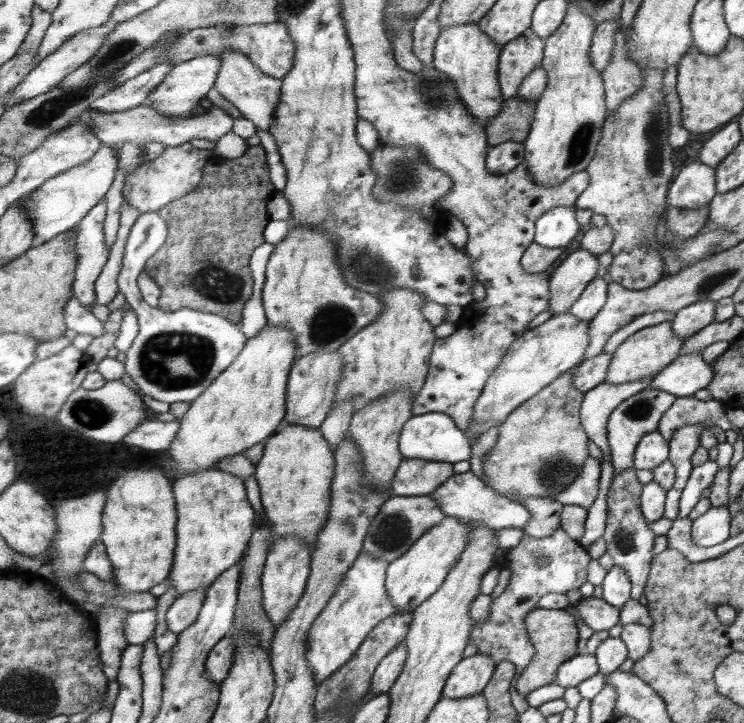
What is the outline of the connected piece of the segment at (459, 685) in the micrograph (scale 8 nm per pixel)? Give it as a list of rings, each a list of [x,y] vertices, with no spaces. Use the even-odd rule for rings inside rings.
[[[475,654],[467,657],[455,668],[445,688],[444,697],[466,698],[483,693],[498,668],[494,656]]]

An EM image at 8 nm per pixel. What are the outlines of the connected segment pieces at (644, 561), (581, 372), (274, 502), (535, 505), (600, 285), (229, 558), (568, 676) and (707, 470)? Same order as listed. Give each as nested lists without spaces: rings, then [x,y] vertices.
[[[634,468],[615,472],[608,490],[606,527],[602,539],[606,541],[606,552],[620,570],[627,572],[631,580],[631,598],[638,600],[644,592],[649,570],[654,558],[654,544],[657,536],[650,530],[650,524],[644,519],[641,510],[643,485],[636,476]]]
[[[602,352],[598,356],[594,356],[594,358],[582,360],[573,372],[571,378],[573,385],[580,389],[580,392],[585,393],[604,382],[608,367],[611,365],[612,355]]]
[[[303,424],[287,425],[282,432],[276,432],[267,440],[264,458],[257,464],[255,472],[262,488],[262,497],[268,519],[274,525],[277,536],[295,534],[300,539],[316,546],[318,536],[330,521],[332,509],[332,486],[337,473],[337,456],[322,428],[304,426]]]
[[[534,497],[518,500],[522,507],[528,509],[532,518],[526,528],[526,535],[532,538],[546,538],[561,527],[563,505],[552,497]]]
[[[595,277],[586,285],[569,311],[581,321],[590,322],[606,301],[607,283],[603,279]]]
[[[209,468],[196,475],[184,476],[175,482],[175,494],[179,506],[179,548],[169,580],[182,596],[193,590],[212,586],[227,570],[244,561],[257,529],[259,513],[248,495],[247,482],[220,468]]]
[[[584,653],[584,655],[576,655],[567,658],[558,670],[555,683],[558,686],[578,686],[580,682],[598,674],[599,666],[595,655]]]
[[[710,460],[698,467],[693,467],[691,476],[679,500],[678,518],[684,519],[689,516],[701,499],[702,492],[712,486],[712,481],[714,481],[718,469],[717,462]]]

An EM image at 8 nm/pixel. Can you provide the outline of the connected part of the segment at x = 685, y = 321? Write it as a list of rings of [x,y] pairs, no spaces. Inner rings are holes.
[[[702,299],[681,308],[671,320],[672,330],[683,342],[714,322],[716,303]]]

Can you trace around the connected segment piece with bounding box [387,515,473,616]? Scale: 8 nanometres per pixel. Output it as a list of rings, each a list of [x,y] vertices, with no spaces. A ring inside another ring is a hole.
[[[448,515],[448,518],[439,527],[426,532],[405,556],[391,563],[387,587],[393,601],[399,606],[396,616],[414,615],[422,603],[426,603],[441,589],[447,582],[452,569],[460,563],[460,559],[468,549],[472,533],[472,526],[464,524],[460,518]]]

